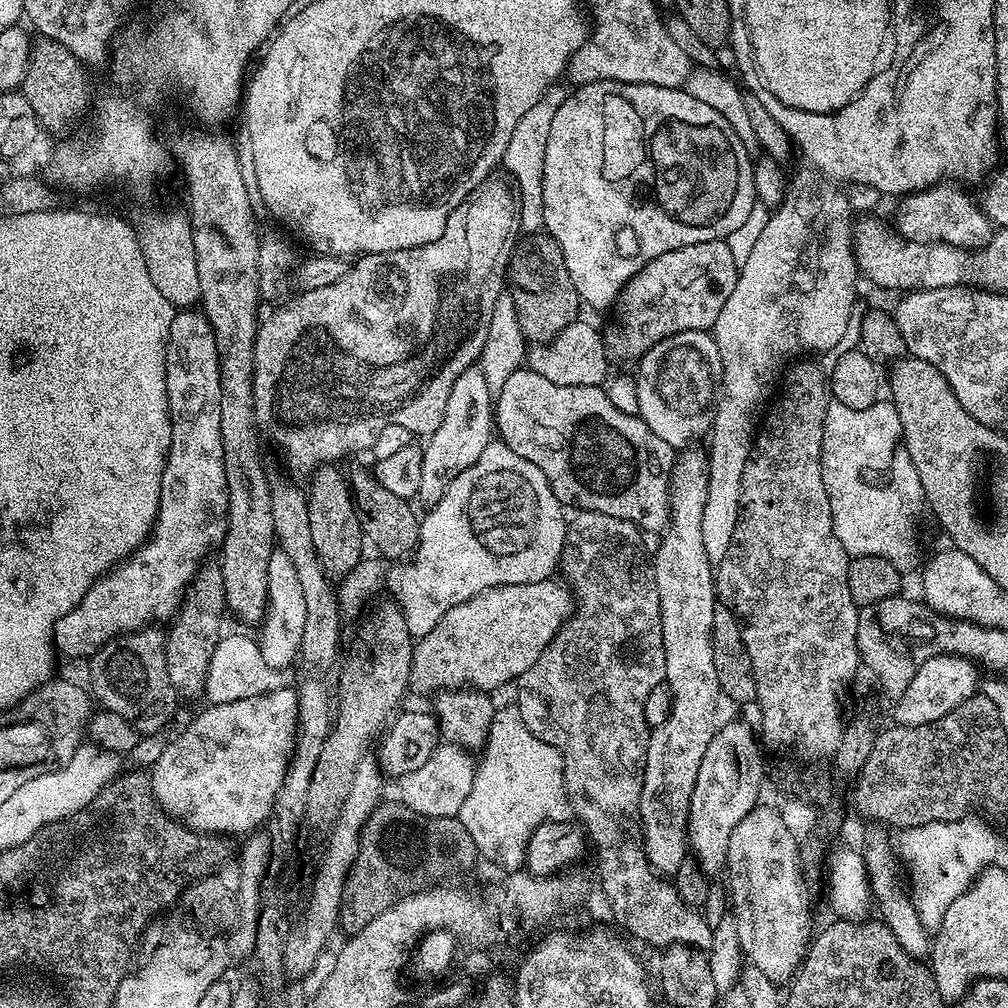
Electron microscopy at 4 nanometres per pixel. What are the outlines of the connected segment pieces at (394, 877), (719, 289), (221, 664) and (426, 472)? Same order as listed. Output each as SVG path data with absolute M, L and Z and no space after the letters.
M402 802L395 803L380 803L360 832L360 845L344 883L340 909L339 927L345 928L345 933L360 932L389 904L424 888L439 885L443 876L464 872L478 861L474 842L470 834L466 834L466 826L462 826L459 818L423 816L409 812Z
M725 239L694 242L666 254L658 254L620 293L620 328L607 333L607 350L620 360L639 361L658 342L686 330L711 329L734 291L738 265Z
M240 632L225 633L216 643L203 693L211 705L241 701L242 698L257 697L258 694L289 687L294 680L293 673L292 676L290 673L288 668L269 666L262 655L259 641L255 637L250 638Z
M478 366L462 370L450 390L450 398L446 398L446 414L442 414L442 422L438 422L438 430L427 437L422 448L422 478L419 479L417 499L423 501L425 507L432 507L441 500L442 494L450 488L450 482L462 474L467 467L473 466L474 462L482 455L482 450L494 440L494 394L490 386L486 386L486 378Z

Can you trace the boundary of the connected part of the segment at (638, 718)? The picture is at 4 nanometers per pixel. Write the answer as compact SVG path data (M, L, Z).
M580 510L575 515L568 520L559 567L572 589L574 611L538 660L515 681L514 707L522 714L522 722L526 722L542 742L558 749L564 759L564 785L572 804L572 815L582 825L591 845L593 842L596 846L596 860L600 863L598 887L610 898L612 920L620 923L629 937L637 936L642 943L653 944L657 950L671 944L689 944L691 948L707 950L712 941L712 927L697 909L680 901L675 883L657 875L644 853L639 796L643 790L650 733L644 711L650 690L665 683L666 670L655 574L640 553L642 533L635 524L597 512Z

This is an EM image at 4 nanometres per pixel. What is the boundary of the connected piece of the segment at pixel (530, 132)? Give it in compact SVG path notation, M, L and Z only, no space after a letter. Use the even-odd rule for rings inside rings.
M553 86L522 114L518 126L514 126L514 132L510 134L510 146L506 146L506 154L502 161L503 171L512 175L511 183L518 193L518 215L520 227L525 233L536 234L544 228L544 207L542 206L542 174L546 162L546 141L550 138L550 125L554 122L554 114L558 114L558 106L562 106L564 99L568 97L567 87Z

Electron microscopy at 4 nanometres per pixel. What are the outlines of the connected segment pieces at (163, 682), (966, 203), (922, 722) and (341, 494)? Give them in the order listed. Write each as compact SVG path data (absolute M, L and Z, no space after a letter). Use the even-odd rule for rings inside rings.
M145 626L136 632L125 632L104 644L90 658L92 664L88 668L88 676L92 679L90 692L97 701L100 700L105 709L114 714L122 714L126 722L130 722L141 734L160 734L163 728L172 720L176 712L178 693L176 687L170 682L170 674L166 674L166 650L164 649L165 633L159 632L159 627Z
M942 180L939 184L923 188L921 192L910 192L899 201L896 208L895 231L899 232L905 240L914 244L949 244L955 248L969 250L983 250L992 240L994 225L992 219L979 208L977 201L972 200L963 192L965 189L952 180Z
M935 656L922 662L922 666L918 666L918 674L910 678L910 686L906 686L906 690L895 697L895 723L902 726L926 726L930 722L938 722L938 718L950 714L950 710L966 702L966 698L977 695L976 683L980 680L979 675L981 673L977 665L961 656Z
M321 464L307 481L306 495L310 534L313 535L314 548L318 552L324 572L331 579L340 580L351 573L354 566L363 559L364 535L361 523L358 522L356 505L352 501L349 477L344 472L340 473L336 468L339 467Z

